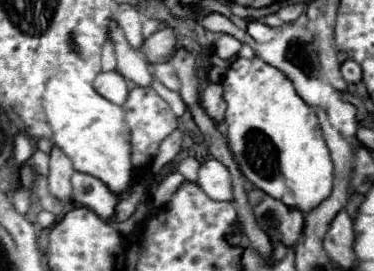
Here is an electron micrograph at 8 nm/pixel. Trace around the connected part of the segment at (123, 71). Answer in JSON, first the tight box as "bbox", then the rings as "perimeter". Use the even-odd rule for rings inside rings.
{"bbox":[99,21,155,91],"perimeter":[[[111,21],[109,25],[111,35],[107,37],[107,41],[113,41],[113,51],[115,47],[115,55],[117,55],[117,62],[113,65],[113,69],[105,69],[103,67],[103,47],[101,47],[101,71],[99,73],[107,73],[107,71],[117,71],[119,75],[125,77],[129,91],[135,87],[151,87],[155,79],[155,70],[153,70],[153,63],[149,63],[139,51],[135,51],[123,31],[119,29],[117,21]]]}

